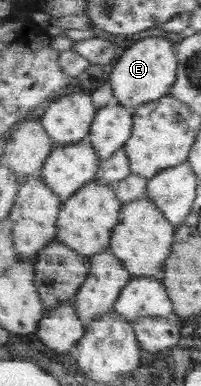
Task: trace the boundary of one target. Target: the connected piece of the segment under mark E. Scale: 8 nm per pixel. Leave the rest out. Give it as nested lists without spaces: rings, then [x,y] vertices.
[[[159,34],[138,40],[132,44],[113,64],[109,82],[119,99],[119,103],[126,109],[134,111],[139,105],[149,101],[158,101],[161,97],[171,93],[177,80],[179,57],[176,43],[168,37]]]

